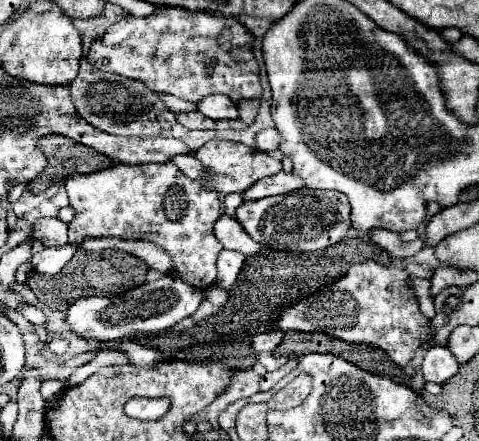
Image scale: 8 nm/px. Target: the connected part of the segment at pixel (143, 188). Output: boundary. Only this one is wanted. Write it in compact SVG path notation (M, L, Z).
M118 164L108 170L92 174L72 174L66 180L66 190L70 204L76 210L74 222L70 228L70 244L80 244L86 236L118 236L124 240L148 240L162 246L174 260L172 274L180 276L184 282L196 288L208 288L216 280L216 258L224 248L214 236L214 222L220 218L222 200L218 192L208 192L200 180L190 180L178 170L176 164Z

